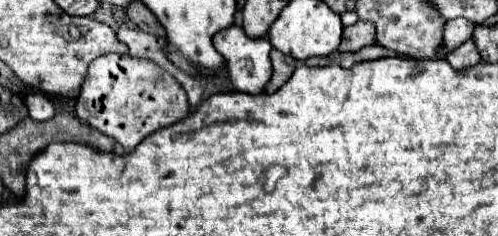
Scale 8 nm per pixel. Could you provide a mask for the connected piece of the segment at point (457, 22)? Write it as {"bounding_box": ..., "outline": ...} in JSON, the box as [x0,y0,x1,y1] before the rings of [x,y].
{"bounding_box":[435,18,475,58],"outline":[[[465,18],[449,20],[449,22],[445,24],[445,30],[443,30],[443,46],[439,48],[439,54],[435,54],[435,58],[443,58],[443,56],[449,54],[451,50],[459,48],[465,40],[471,38],[473,28],[475,28],[475,24],[469,22],[469,20],[465,20]]]}

